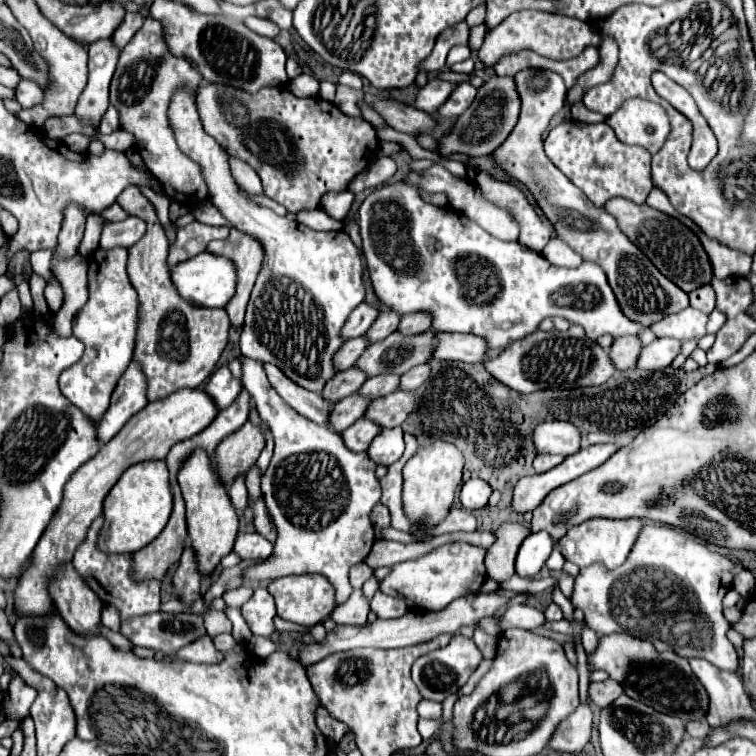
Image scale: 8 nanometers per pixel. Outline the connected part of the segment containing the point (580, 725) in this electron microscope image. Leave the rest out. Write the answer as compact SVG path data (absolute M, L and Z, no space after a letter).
M580 703L580 707L552 735L550 747L556 751L578 753L586 747L590 735L592 735L592 709L588 703Z

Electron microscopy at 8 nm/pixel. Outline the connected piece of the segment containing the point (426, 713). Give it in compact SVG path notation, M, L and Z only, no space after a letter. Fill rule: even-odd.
M424 699L424 701L418 705L418 713L420 713L420 717L424 717L424 719L442 719L442 703Z

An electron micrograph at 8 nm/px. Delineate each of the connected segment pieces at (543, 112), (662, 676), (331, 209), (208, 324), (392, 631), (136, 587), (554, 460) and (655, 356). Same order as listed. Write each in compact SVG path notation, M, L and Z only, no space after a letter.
M524 69L514 77L522 111L514 131L508 139L492 153L494 163L514 181L522 183L536 199L538 207L546 215L546 219L554 225L556 235L570 245L584 261L598 263L608 275L608 283L616 293L618 303L628 319L652 325L670 313L678 313L688 307L688 295L676 287L670 279L666 279L650 259L620 231L616 219L608 215L604 209L594 207L584 193L570 183L570 179L562 177L554 165L550 165L544 147L542 133L548 127L548 121L564 107L566 85L558 73L542 71L542 69Z
M626 633L604 635L598 641L598 649L590 655L590 661L596 669L604 669L612 679L624 683L624 693L632 699L638 699L658 713L666 713L672 717L682 717L684 721L704 719L708 709L708 693L694 677L688 659L678 657L672 651L658 653L650 641L642 641L638 637Z
M342 191L342 193L324 193L322 201L320 201L320 207L334 219L342 221L352 205L352 199L354 195L350 191Z
M130 185L130 189L120 193L118 203L124 211L142 217L148 223L148 231L142 241L128 249L128 275L140 301L134 357L148 377L148 401L158 401L178 389L200 387L210 377L220 353L226 347L230 319L224 309L196 307L178 295L174 283L170 281L170 267L166 263L168 239L152 203L140 193L140 189Z
M478 593L478 595L468 595L462 597L458 601L452 601L446 609L442 611L422 611L422 609L412 609L406 615L402 615L400 619L376 619L374 623L366 623L366 625L336 625L332 631L326 633L326 639L322 643L312 643L312 645L304 645L298 653L298 661L308 667L312 663L318 663L322 659L326 659L330 653L340 653L340 651L350 651L356 647L378 647L378 649L396 649L396 647L410 647L410 645L418 645L424 641L434 639L440 633L458 633L458 629L462 625L474 625L478 623L478 619L482 617L492 617L494 611L502 605L506 605L508 599L494 595L494 593Z
M102 517L94 519L94 525L86 531L86 541L78 545L78 553L74 553L74 567L82 575L82 579L90 585L90 589L108 605L114 605L120 609L120 617L132 617L132 615L146 615L160 609L160 579L144 579L134 581L132 579L132 555L112 555L102 553L96 545L98 531L102 527Z
M536 455L536 459L534 459L534 471L536 473L550 471L552 467L556 467L562 461L564 461L562 455Z
M654 339L650 345L642 347L636 367L644 369L644 371L664 369L674 361L678 351L680 351L678 339Z

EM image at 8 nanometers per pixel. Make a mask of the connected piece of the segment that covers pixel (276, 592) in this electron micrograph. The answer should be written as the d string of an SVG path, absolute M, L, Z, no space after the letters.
M318 575L280 577L276 581L270 581L268 591L270 591L270 595L276 601L278 615L282 619L298 623L298 625L316 625L316 623L322 623L326 617L330 617L330 613L336 607L334 587L330 585L330 581L326 581L324 577L318 577Z

